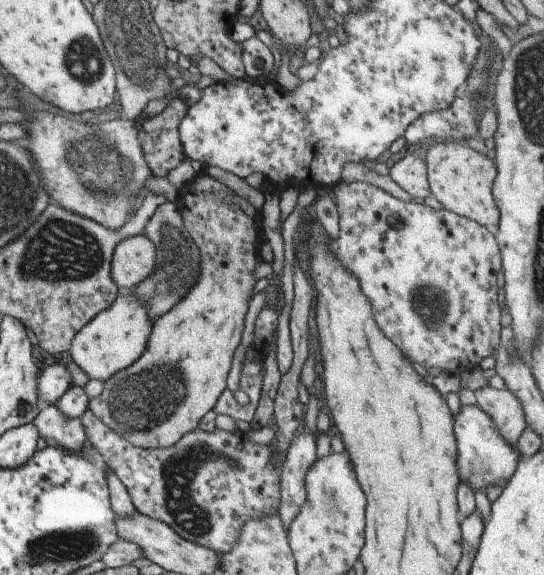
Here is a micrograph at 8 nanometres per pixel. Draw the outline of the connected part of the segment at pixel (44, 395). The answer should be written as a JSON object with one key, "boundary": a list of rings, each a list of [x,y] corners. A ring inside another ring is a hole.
{"boundary":[[[52,362],[38,378],[37,394],[41,405],[56,405],[72,384],[72,376],[66,365]]]}

